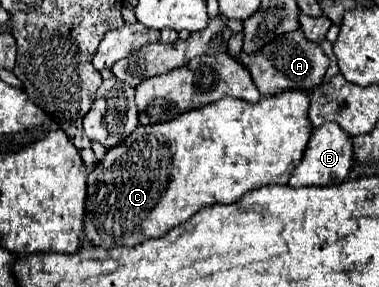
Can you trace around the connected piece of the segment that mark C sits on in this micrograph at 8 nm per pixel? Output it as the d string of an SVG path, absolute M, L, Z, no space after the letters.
M284 90L280 96L260 98L256 104L228 96L190 110L170 122L138 126L120 146L110 148L104 160L96 164L94 172L88 174L84 218L88 240L102 248L136 246L146 238L162 238L166 232L192 218L200 208L232 204L244 194L268 184L288 184L312 136L312 128L308 126L308 94L306 90Z

